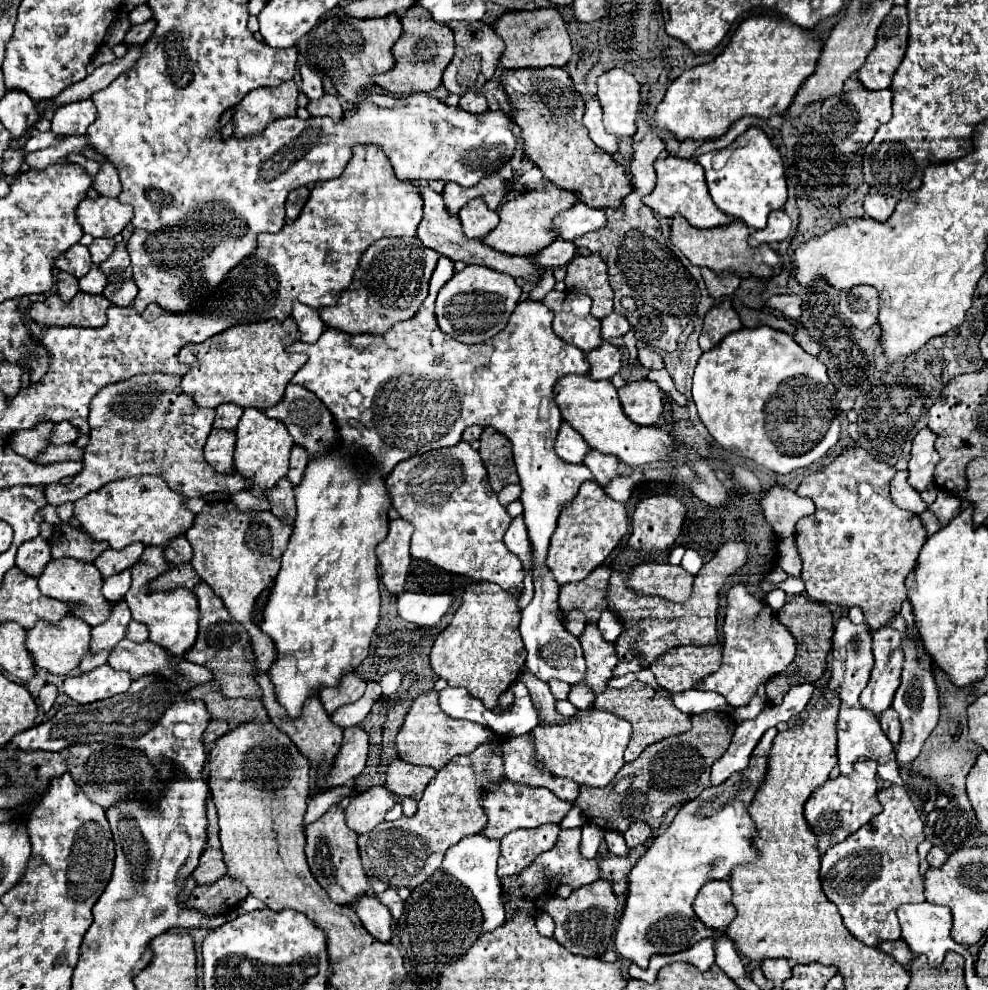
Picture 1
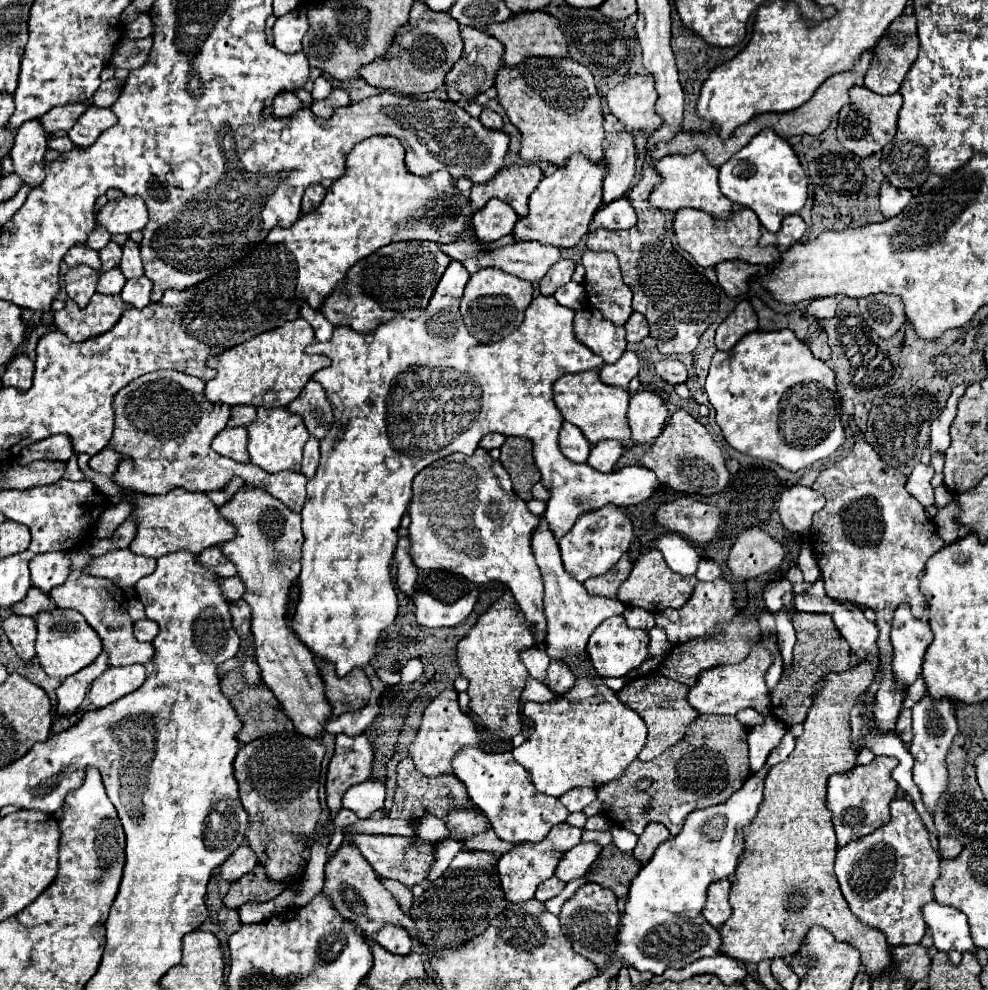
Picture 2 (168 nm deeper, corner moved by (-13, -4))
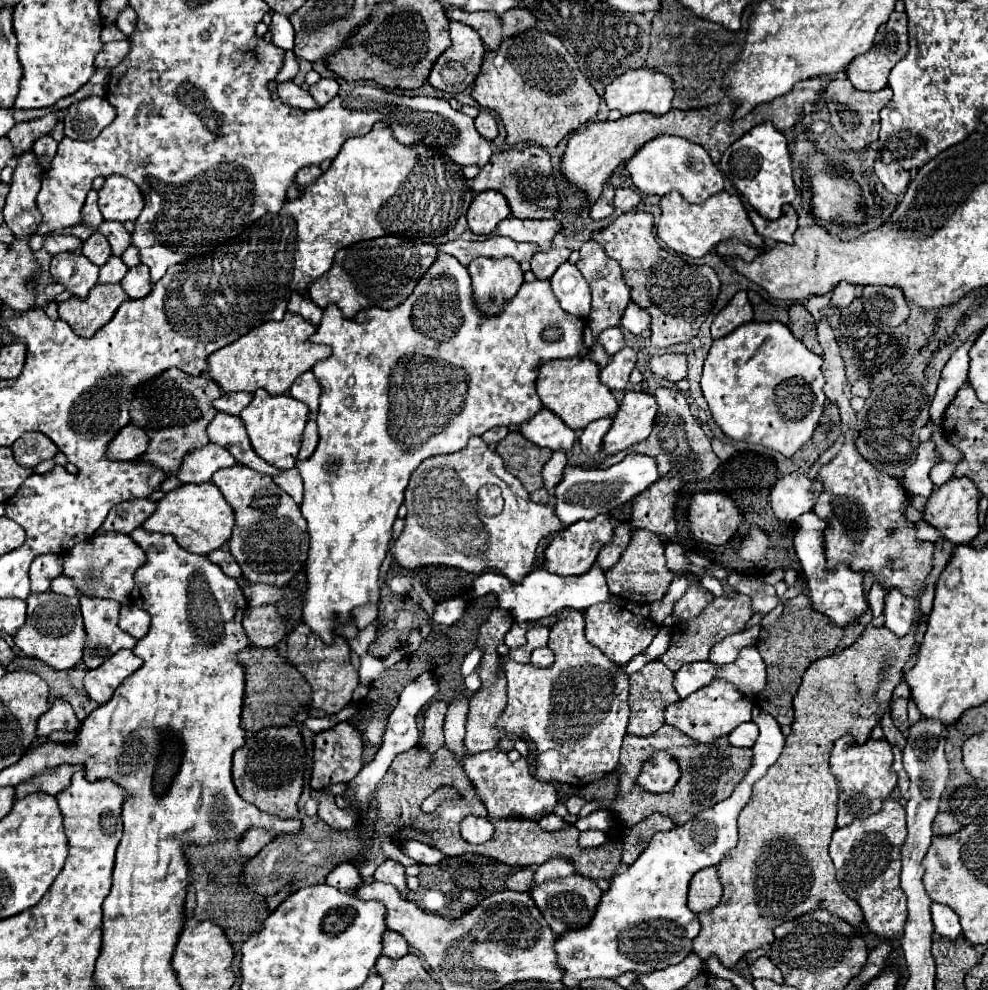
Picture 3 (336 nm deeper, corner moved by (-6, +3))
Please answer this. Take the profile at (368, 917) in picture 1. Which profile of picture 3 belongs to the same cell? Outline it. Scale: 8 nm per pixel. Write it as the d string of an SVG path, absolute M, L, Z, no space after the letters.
M387 931L387 935L383 937L383 955L391 957L391 959L399 959L399 957L403 957L407 953L409 953L407 941L399 933Z

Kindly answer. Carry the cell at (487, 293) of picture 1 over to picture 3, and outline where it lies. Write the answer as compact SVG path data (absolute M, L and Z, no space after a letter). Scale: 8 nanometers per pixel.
M477 257L467 269L471 273L475 301L485 315L501 313L503 305L519 291L523 283L523 271L511 257Z

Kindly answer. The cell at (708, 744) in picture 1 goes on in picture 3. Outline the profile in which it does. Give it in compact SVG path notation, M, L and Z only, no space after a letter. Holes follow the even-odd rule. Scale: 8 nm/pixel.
M663 725L659 731L655 731L647 737L625 735L623 749L621 749L621 761L617 767L619 793L617 793L617 799L613 801L613 813L627 827L637 825L651 813L663 813L663 815L671 817L675 821L675 825L683 825L691 817L701 813L703 809L709 809L715 803L727 799L735 791L735 785L739 785L739 781L743 781L743 777L747 775L751 761L753 761L753 751L731 747L727 743L727 737L717 739L715 743L703 745L691 737L685 737L685 733L677 731L671 725ZM657 751L667 751L681 765L681 779L671 793L647 793L647 791L635 787L637 785L635 779L637 779L637 773L641 771L643 759L651 757Z

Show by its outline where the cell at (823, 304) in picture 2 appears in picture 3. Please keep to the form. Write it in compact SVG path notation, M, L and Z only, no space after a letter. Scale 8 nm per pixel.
M839 283L833 289L833 293L831 293L831 307L837 307L837 309L847 307L855 297L859 297L859 291L857 291L855 285L851 285L851 283Z

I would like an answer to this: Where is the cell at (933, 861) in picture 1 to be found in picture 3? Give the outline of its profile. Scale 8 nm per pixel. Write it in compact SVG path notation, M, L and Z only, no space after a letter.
M937 813L935 821L933 821L935 835L951 835L959 829L961 829L961 825L959 825L959 821L955 821L955 817L951 817L951 813Z

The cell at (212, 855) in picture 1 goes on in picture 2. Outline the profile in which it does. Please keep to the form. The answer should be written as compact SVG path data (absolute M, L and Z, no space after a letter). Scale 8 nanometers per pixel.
M244 844L240 846L232 856L228 856L228 860L218 868L220 876L228 882L236 882L240 880L244 874L248 874L254 866L258 864L258 858L256 854Z

